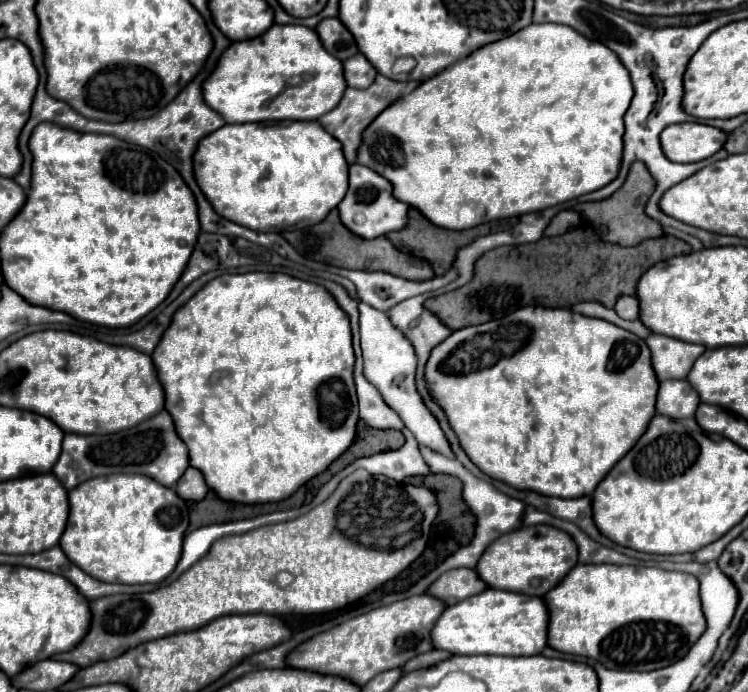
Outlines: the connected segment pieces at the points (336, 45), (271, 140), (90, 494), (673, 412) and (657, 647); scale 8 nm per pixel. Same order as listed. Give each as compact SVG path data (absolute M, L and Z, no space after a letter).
M325 18L317 24L315 30L317 30L317 36L319 36L323 48L329 54L333 54L335 58L347 60L359 52L351 32L341 24L339 18Z
M247 122L225 124L205 136L195 150L195 178L213 210L225 220L251 230L285 232L319 224L347 192L347 162L341 156L341 144L313 122Z
M99 476L69 492L69 520L59 546L73 564L95 580L157 584L175 570L187 524L187 504L175 490L165 490L149 476Z
M665 380L659 386L657 394L657 414L681 420L681 418L693 418L693 412L699 404L697 392L693 392L691 384L687 380Z
M577 564L553 590L545 594L549 610L549 646L563 654L585 656L611 670L657 670L677 662L705 632L695 576L661 568L615 564Z

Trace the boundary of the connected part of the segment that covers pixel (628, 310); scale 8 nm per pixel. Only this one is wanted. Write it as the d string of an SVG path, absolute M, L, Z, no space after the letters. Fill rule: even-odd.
M621 296L615 304L615 310L625 320L637 320L639 318L639 302L635 296Z

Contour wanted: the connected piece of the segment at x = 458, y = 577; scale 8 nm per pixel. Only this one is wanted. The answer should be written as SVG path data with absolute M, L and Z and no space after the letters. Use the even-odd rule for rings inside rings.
M455 568L449 570L445 574L441 574L429 588L425 594L441 600L445 606L457 604L477 592L487 590L487 584L479 580L479 576L475 574L475 570L471 568Z

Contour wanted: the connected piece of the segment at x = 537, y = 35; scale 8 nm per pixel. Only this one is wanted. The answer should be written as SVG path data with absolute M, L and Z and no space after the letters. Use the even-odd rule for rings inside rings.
M529 24L529 28L523 28L521 32L515 32L505 40L497 40L493 44L485 44L485 48L477 48L477 52L471 52L465 60L453 64L451 68L447 68L447 72L439 72L437 76L421 82L411 92L405 92L405 96L401 96L397 102L385 108L377 116L377 120L373 120L373 124L369 124L363 130L361 146L357 150L355 162L375 170L379 176L389 180L393 186L393 196L399 202L405 202L407 206L417 208L435 226L449 228L449 230L465 230L491 220L545 210L549 206L579 198L583 194L589 194L593 190L607 186L619 174L621 152L623 152L623 132L625 132L623 114L627 112L631 98L633 98L633 86L631 86L629 72L625 70L617 54L613 54L605 44L589 40L569 26Z

